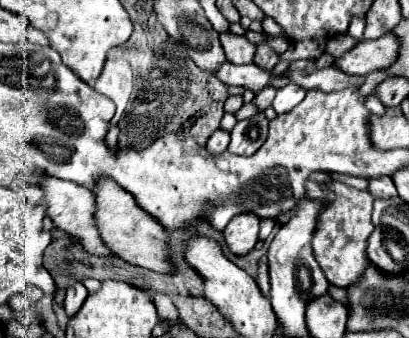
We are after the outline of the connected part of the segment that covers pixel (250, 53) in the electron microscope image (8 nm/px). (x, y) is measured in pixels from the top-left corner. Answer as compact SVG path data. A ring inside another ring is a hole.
M220 33L220 43L224 47L226 59L234 65L254 63L256 45L252 45L246 37L238 37L234 33Z

